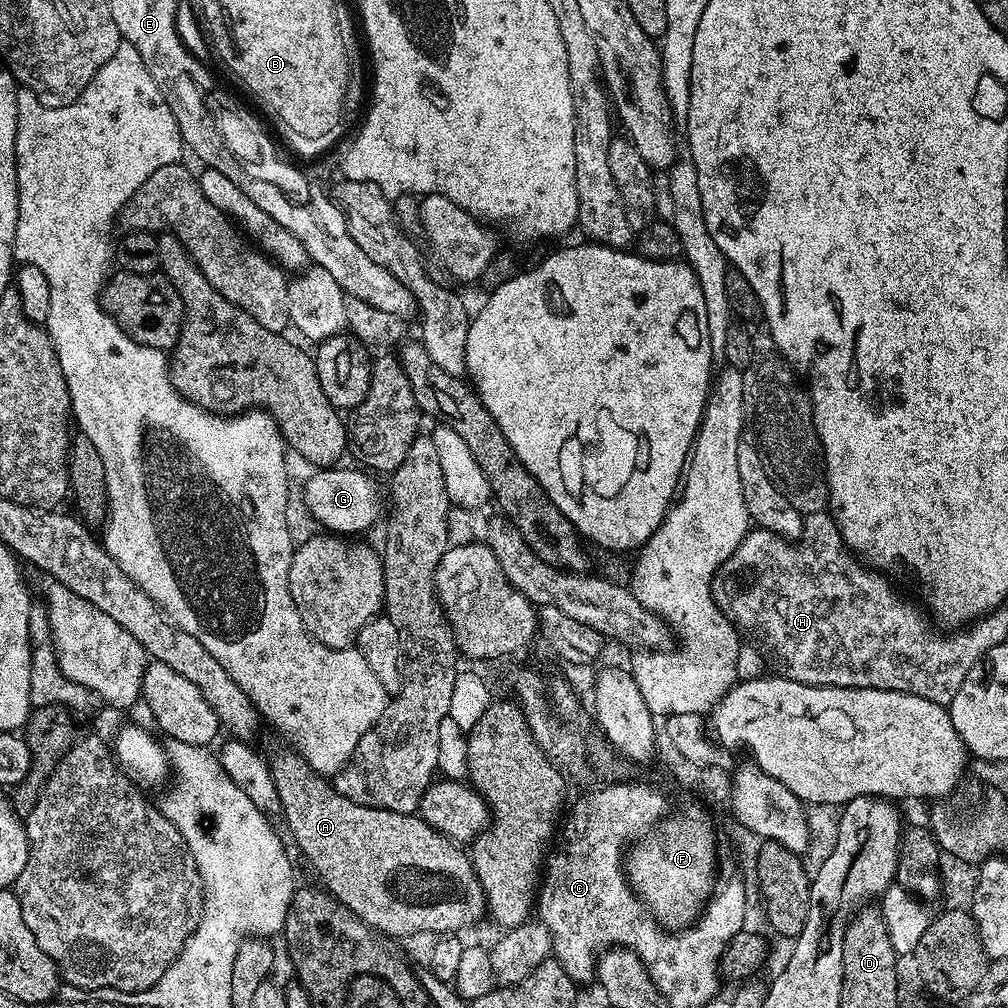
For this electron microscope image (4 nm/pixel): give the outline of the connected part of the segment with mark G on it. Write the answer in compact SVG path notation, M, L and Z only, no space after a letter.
M333 466L313 471L313 476L304 484L304 504L308 512L321 524L321 529L332 534L364 532L380 516L380 492L364 470L355 472L345 466Z

